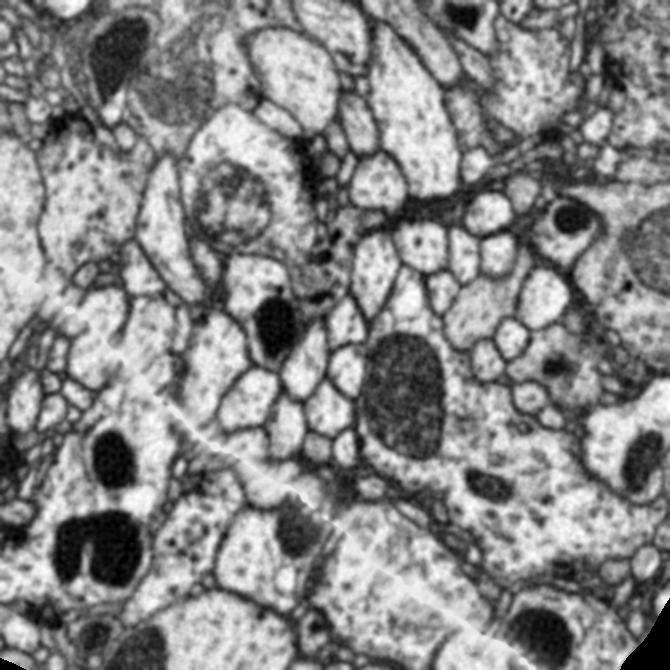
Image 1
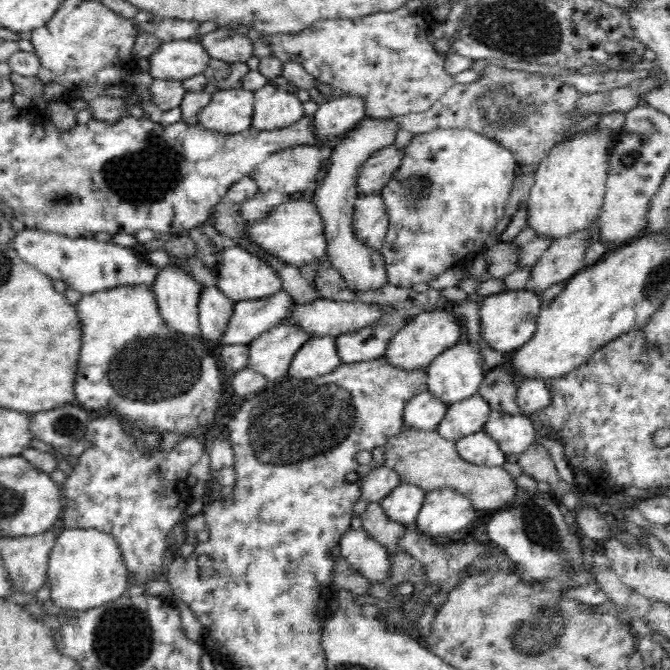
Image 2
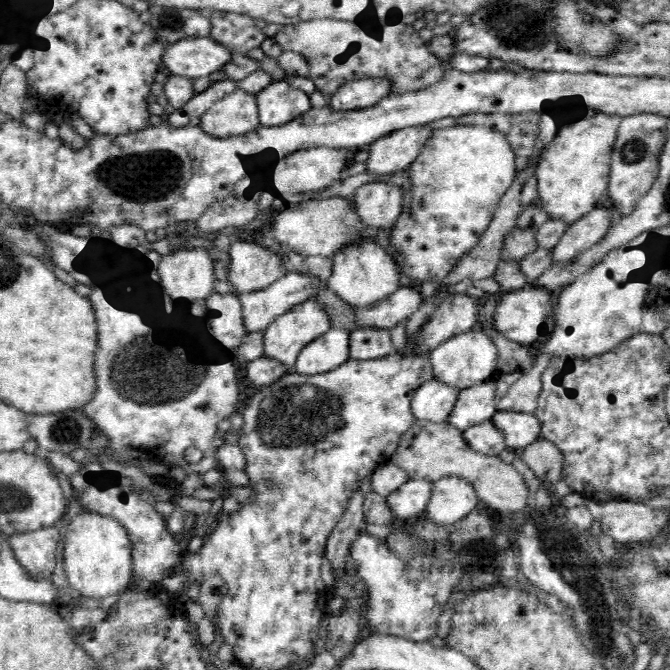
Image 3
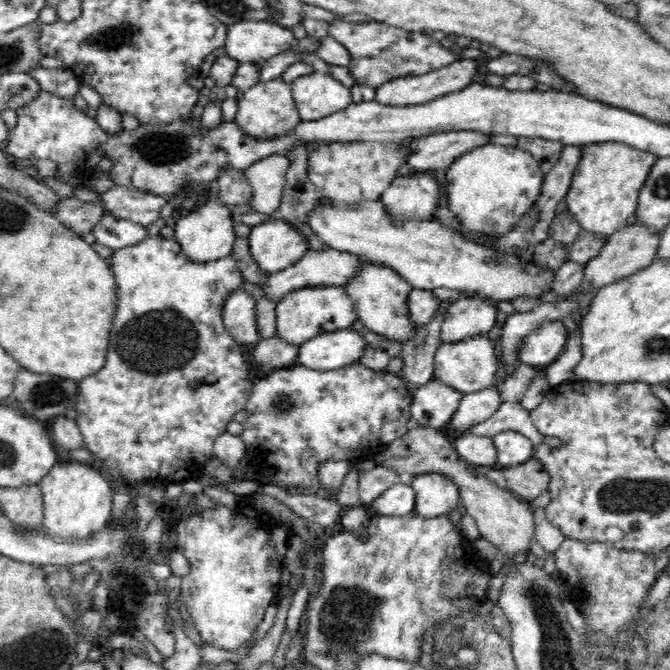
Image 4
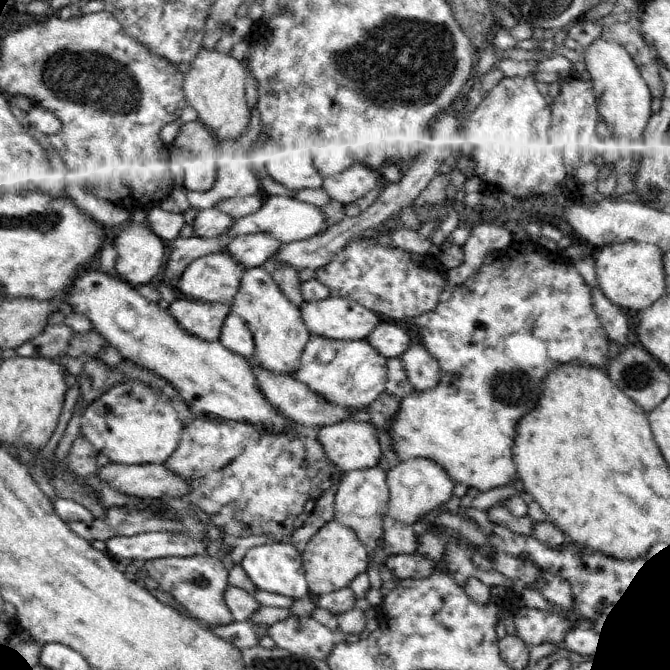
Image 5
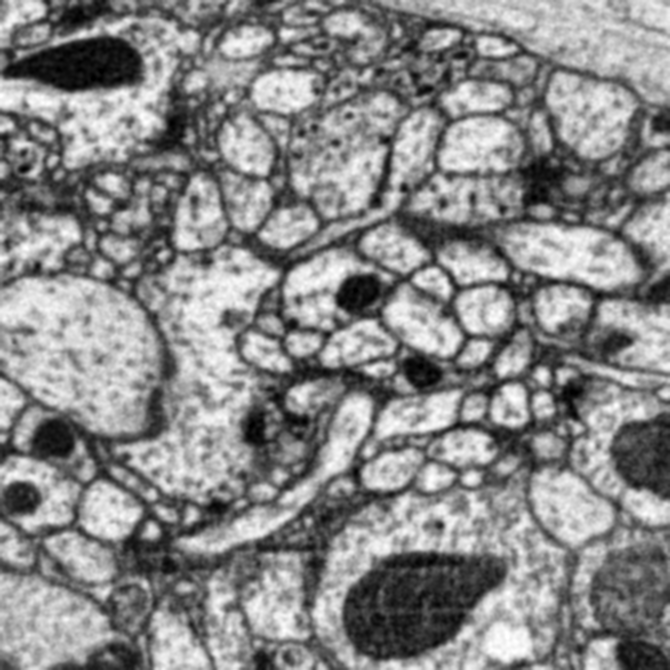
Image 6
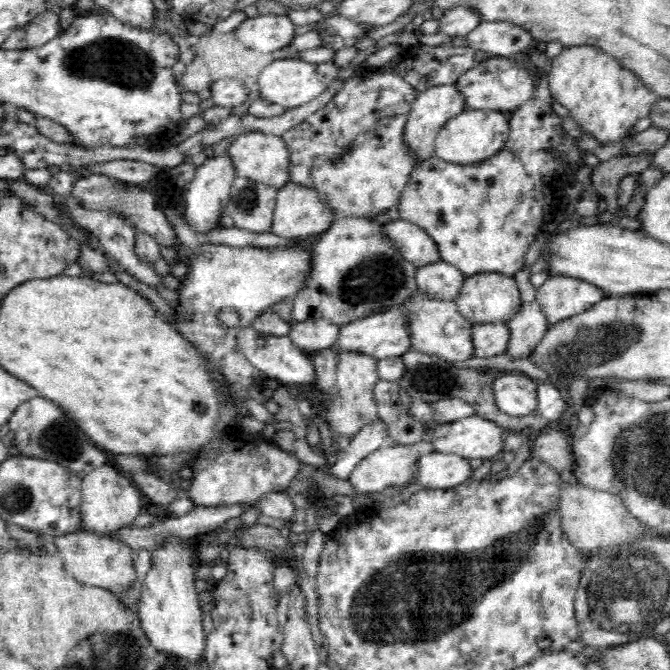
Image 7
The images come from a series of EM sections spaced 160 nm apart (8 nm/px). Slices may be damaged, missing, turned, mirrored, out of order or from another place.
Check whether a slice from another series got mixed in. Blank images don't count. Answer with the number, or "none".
none

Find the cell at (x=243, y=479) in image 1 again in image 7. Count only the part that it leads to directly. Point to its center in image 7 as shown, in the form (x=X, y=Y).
(x=206, y=199)

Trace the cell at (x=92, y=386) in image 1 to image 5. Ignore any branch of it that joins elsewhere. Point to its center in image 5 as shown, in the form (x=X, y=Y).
(x=333, y=556)

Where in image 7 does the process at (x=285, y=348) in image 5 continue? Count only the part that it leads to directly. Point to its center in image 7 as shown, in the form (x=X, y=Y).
(x=437, y=328)

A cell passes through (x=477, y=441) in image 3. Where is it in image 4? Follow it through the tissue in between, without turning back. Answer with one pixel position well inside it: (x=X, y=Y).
(x=476, y=450)

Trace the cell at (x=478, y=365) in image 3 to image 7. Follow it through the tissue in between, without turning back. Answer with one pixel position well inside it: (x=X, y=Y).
(x=488, y=298)

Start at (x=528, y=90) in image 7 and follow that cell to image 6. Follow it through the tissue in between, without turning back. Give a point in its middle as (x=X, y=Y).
(x=470, y=96)

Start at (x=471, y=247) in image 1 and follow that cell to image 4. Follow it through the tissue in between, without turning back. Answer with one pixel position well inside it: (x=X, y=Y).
(x=479, y=406)

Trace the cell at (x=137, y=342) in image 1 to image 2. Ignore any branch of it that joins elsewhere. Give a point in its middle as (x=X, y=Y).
(x=290, y=171)

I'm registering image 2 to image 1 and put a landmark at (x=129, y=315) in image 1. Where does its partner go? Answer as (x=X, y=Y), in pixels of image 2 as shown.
(x=275, y=142)

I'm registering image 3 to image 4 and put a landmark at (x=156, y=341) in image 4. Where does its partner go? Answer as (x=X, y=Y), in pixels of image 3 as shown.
(x=159, y=366)

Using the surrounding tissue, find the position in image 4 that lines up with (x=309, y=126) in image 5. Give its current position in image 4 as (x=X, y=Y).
(x=423, y=526)

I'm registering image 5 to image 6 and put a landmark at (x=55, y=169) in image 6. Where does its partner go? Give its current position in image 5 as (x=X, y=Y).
(x=513, y=612)

